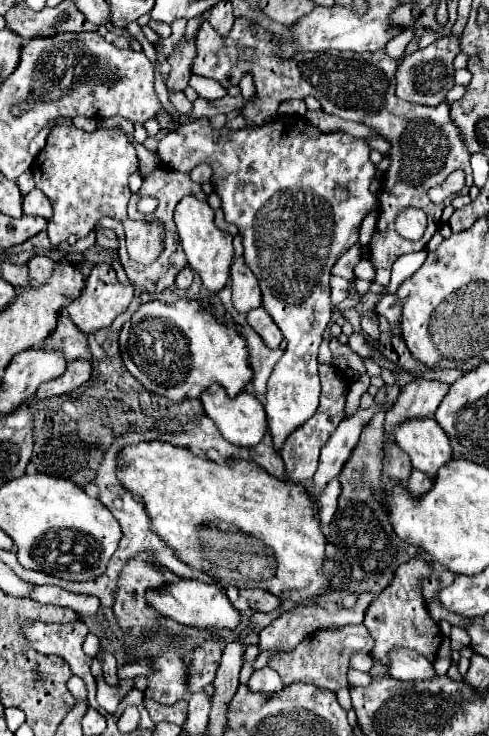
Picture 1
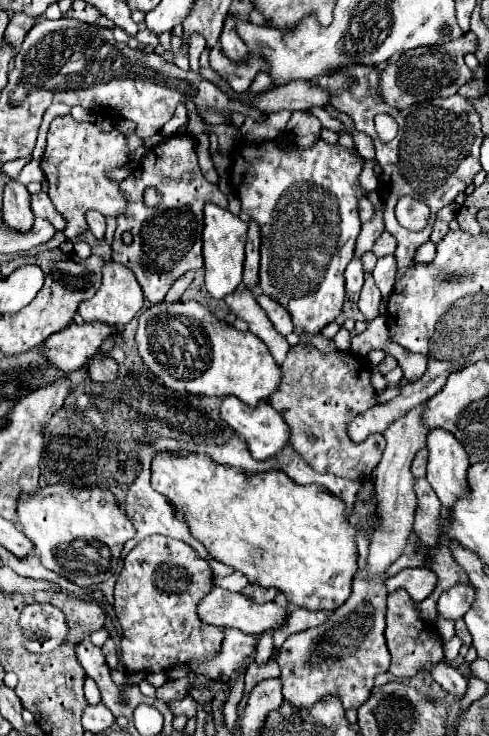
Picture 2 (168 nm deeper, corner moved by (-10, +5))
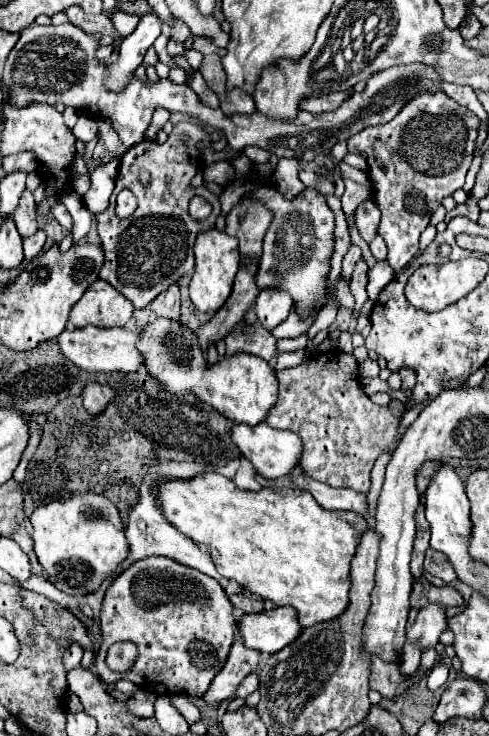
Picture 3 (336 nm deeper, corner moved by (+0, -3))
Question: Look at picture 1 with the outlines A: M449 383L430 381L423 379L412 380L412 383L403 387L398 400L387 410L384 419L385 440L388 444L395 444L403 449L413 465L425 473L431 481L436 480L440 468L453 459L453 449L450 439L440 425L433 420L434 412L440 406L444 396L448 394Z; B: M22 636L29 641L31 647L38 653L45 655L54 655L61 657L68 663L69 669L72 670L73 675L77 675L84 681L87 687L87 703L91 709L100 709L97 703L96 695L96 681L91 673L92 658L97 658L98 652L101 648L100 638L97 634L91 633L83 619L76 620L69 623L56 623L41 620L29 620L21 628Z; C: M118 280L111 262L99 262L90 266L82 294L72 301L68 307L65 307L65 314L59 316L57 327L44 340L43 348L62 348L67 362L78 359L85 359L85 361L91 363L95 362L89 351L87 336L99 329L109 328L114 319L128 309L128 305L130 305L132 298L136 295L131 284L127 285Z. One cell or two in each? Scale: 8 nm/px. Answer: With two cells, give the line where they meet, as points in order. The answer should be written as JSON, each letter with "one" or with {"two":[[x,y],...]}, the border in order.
{"A":{"two":[[432,418],[410,418],[398,424],[393,431],[395,443]]},"B":{"two":[[89,632],[82,643],[82,649],[91,658]]},"C":{"two":[[64,314],[75,325],[86,336]]}}

